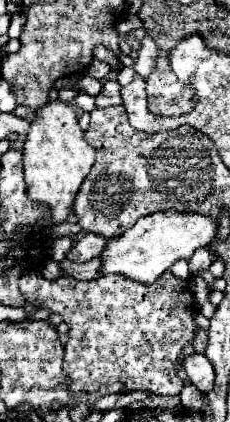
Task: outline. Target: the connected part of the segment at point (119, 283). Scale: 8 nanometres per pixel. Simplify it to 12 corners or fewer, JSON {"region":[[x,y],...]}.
{"region":[[38,270],[32,304],[70,326],[68,390],[178,396],[190,280]]}

